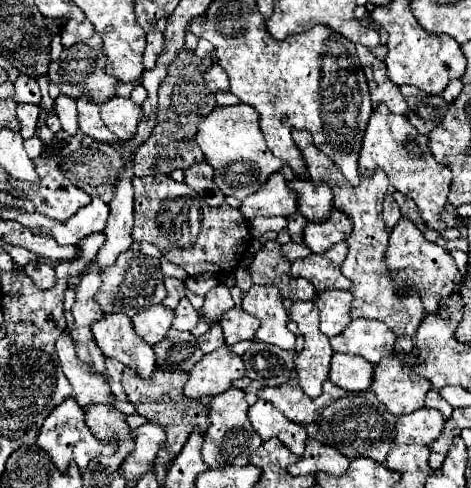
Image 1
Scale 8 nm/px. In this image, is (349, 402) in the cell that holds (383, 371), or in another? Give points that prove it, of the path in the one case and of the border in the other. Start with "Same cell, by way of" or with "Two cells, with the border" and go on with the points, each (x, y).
Two cells, with the border (369, 390), (376, 395), (378, 401), (385, 405), (390, 413), (398, 416)

